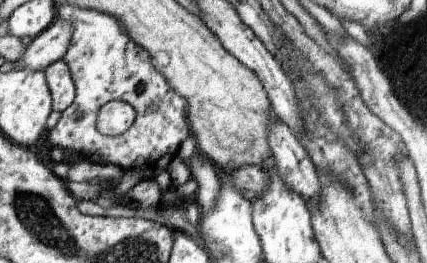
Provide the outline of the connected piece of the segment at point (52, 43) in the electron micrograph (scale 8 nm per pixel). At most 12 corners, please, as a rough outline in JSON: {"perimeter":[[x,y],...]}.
{"perimeter":[[56,18],[18,61],[45,70],[63,58],[73,26]]}

